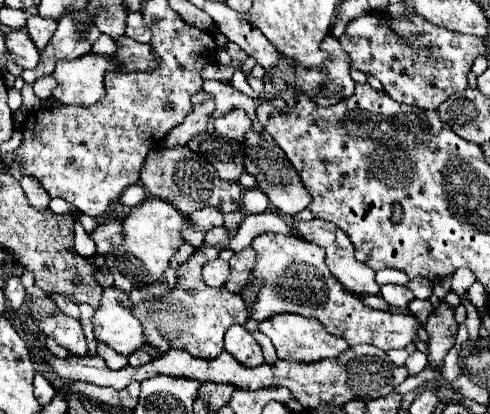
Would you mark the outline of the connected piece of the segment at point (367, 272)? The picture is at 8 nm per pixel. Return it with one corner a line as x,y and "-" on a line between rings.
293,220
291,222
293,230
297,232
297,236
301,236
303,240
311,242
311,244
317,244
319,248
323,248
327,252
327,268
331,270
331,274
353,294
379,294
379,284
375,282
375,272
363,264
363,262
357,262
355,260
355,252
353,252
353,244
351,240
341,232
341,228
337,228
335,224
329,224
329,222
323,222
323,220

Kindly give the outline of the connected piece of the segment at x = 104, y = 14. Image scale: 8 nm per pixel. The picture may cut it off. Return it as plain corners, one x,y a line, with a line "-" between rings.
117,6
101,8
97,12
97,16
95,16
95,24
97,24
97,28
103,34
107,34
107,36
111,36
115,40
117,36
125,34
123,32
123,28
125,28
125,16
127,16
127,10
123,10
123,8
117,8

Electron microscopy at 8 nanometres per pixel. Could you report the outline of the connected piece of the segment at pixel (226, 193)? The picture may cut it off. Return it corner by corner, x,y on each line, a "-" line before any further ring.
187,146
151,150
141,168
141,184
147,194
173,204
183,216
189,216
205,206
223,208
223,212
235,212
241,208
241,186
237,182
221,180
217,170

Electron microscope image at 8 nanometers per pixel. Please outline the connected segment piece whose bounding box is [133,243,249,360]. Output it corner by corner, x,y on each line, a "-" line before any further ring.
203,244
195,251
187,262
177,268
177,286
163,298
145,300
133,306
133,312
141,316
141,324
145,324
145,336
149,336
149,344
161,352
171,348
187,350
197,358
217,358
223,352
223,334
233,324
245,324
249,320
249,312
239,294
229,292
227,288
209,288
203,282
204,261
213,261
222,248

